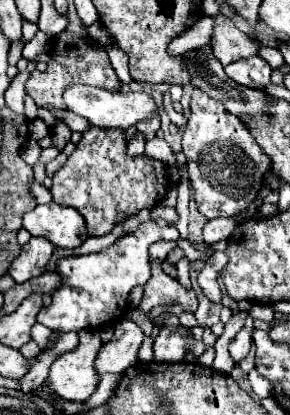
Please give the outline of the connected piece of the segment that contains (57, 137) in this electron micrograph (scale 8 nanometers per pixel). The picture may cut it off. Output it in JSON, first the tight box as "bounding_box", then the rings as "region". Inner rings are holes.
{"bounding_box":[52,123,72,149],"region":[[[58,123],[58,125],[54,127],[54,131],[52,131],[54,145],[56,145],[58,149],[64,149],[64,145],[70,141],[70,135],[72,135],[72,131],[68,129],[68,125],[66,125],[66,123]]]}

